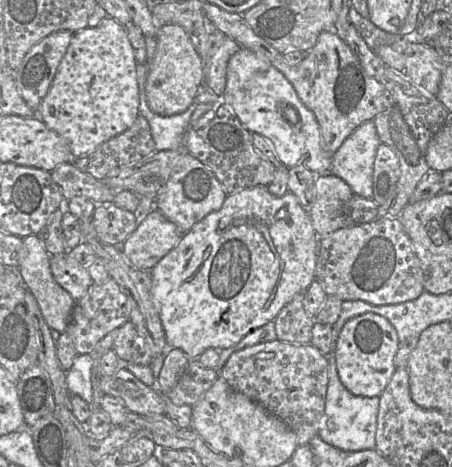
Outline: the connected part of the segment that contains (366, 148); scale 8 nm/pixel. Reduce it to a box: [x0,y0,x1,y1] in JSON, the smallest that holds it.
[329,121,380,198]

